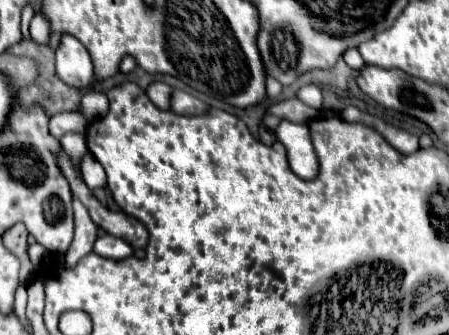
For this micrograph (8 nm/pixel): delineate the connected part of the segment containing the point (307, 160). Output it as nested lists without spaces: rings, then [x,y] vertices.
[[[283,120],[275,130],[279,142],[287,148],[289,166],[301,178],[315,178],[317,174],[317,156],[311,144],[309,126],[307,124],[293,124]]]

